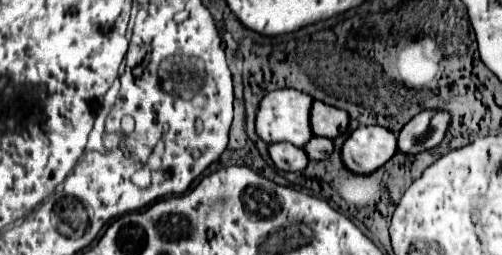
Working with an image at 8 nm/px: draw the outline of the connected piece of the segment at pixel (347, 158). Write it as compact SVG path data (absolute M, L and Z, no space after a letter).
M371 125L357 127L341 149L347 169L353 173L373 173L397 153L397 135L391 129Z

